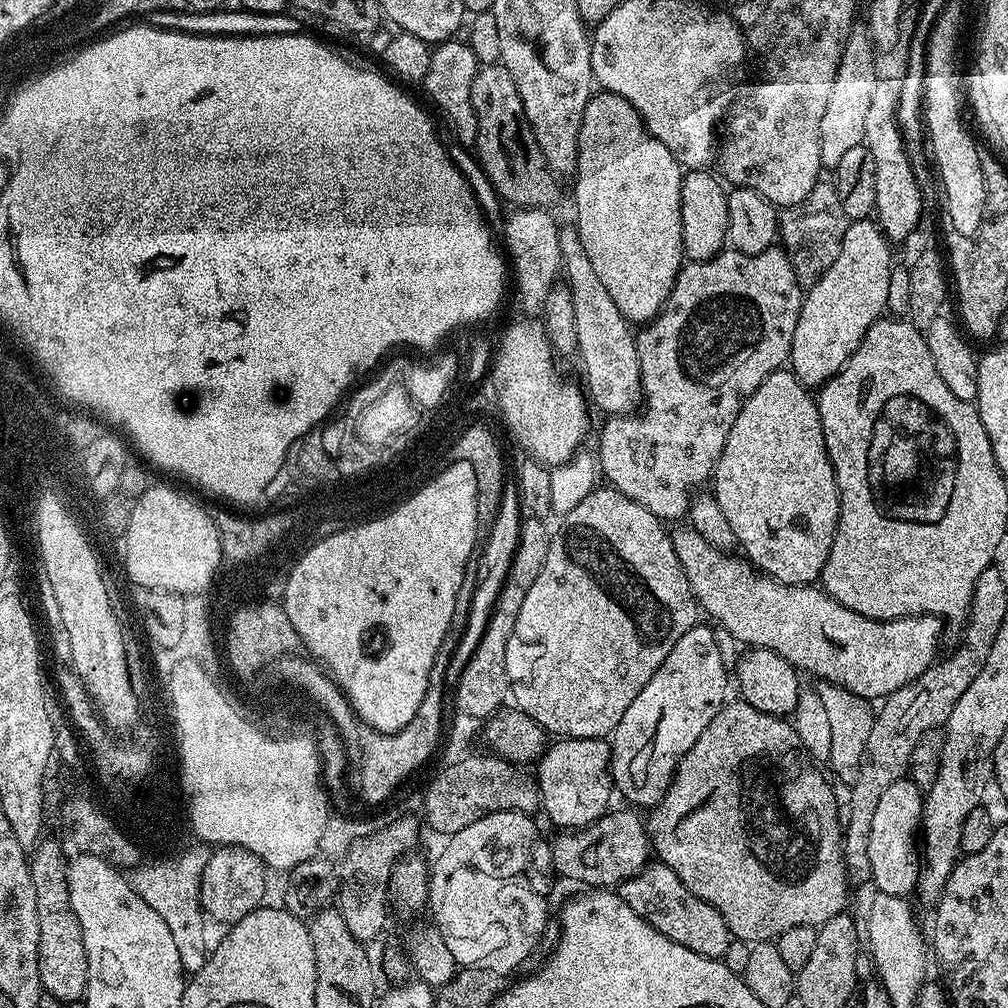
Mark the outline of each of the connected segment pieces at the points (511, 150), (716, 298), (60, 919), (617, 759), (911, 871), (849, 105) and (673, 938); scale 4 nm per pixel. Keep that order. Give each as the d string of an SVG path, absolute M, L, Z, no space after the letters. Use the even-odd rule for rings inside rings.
M499 62L477 67L470 94L478 118L474 151L493 190L516 208L547 209L552 206L548 204L559 198L561 181L548 169L548 164L542 158L542 150L528 125L514 78L510 78L508 71Z
M773 246L762 254L754 254L753 256L735 250L725 250L709 260L693 260L681 267L666 302L660 307L660 313L635 333L638 362L641 364L643 411L631 415L609 415L604 420L606 421L604 429L600 432L598 468L603 479L605 476L608 479L605 481L611 487L634 498L634 502L646 506L646 510L650 510L650 514L654 514L659 520L665 522L683 521L687 517L688 505L692 503L694 493L697 491L695 488L707 476L709 479L713 475L718 458L722 454L722 446L726 446L726 434L730 434L730 426L734 426L734 418L738 418L738 410L742 410L742 406L748 401L750 394L754 394L754 390L758 390L758 386L762 386L762 382L771 372L781 371L789 363L794 342L794 326L798 326L798 314L802 303L800 284L802 284L801 277L796 275L788 253L780 246Z
M48 838L41 839L30 856L34 894L38 902L38 970L40 971L40 987L45 993L61 1002L68 1000L83 1001L84 992L88 989L88 959L86 946L82 942L82 930L78 926L78 918L74 918L74 910L70 906L68 893L68 865L66 855Z
M704 622L697 623L674 642L662 666L654 670L654 678L642 686L638 698L630 702L622 722L612 731L612 782L629 805L648 810L664 797L676 767L726 703L728 684L730 688L730 672L718 654L712 628Z
M911 779L894 782L894 786L889 786L882 794L870 826L870 880L883 893L908 898L916 892L922 867L918 859L918 837L923 818L924 796Z
M854 30L848 35L842 58L838 62L838 74L834 74L834 87L830 89L830 99L822 114L822 126L818 126L818 154L825 169L836 169L846 153L864 143L868 108L878 83L876 55L877 49L867 31Z
M648 862L635 876L623 880L618 885L618 895L626 902L629 912L638 914L658 934L670 938L670 942L678 942L678 946L686 946L686 950L694 950L694 954L702 954L711 960L718 960L726 954L730 941L730 933L722 914L714 910L702 898L698 898L670 870L670 866L659 862Z

